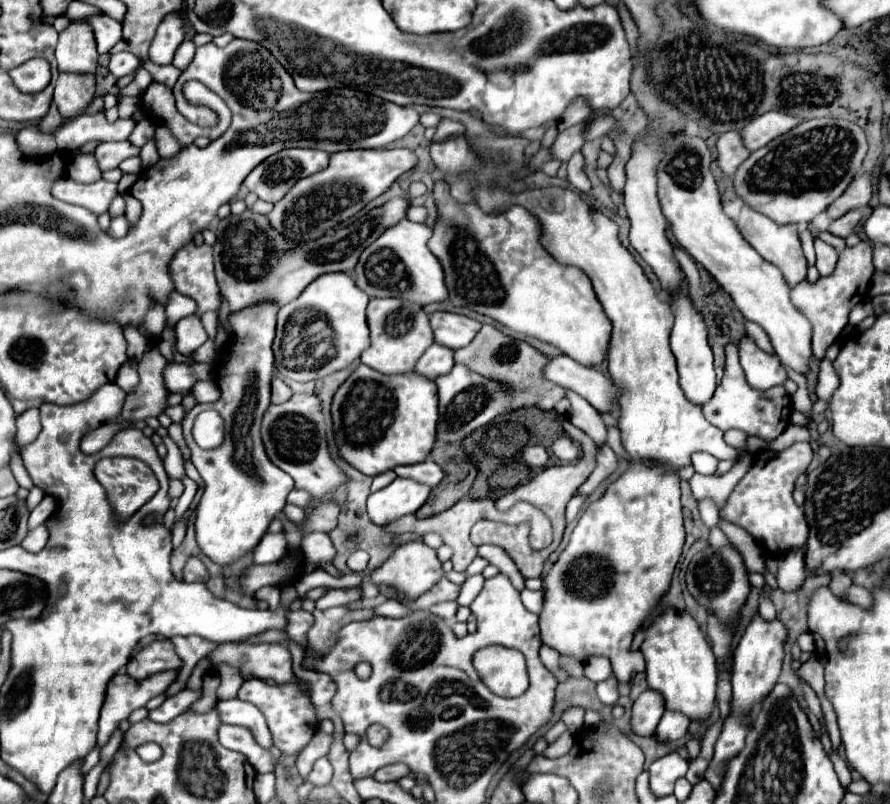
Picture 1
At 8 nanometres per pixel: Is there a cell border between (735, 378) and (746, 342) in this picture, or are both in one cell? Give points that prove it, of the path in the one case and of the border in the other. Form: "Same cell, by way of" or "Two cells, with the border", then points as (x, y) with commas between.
Two cells, with the border (737, 341), (739, 363), (752, 388), (767, 390), (779, 385), (784, 386)

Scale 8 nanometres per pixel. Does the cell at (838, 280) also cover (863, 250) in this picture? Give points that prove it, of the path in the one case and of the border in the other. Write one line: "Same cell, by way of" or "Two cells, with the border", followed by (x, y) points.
Same cell, by way of (858, 271)

